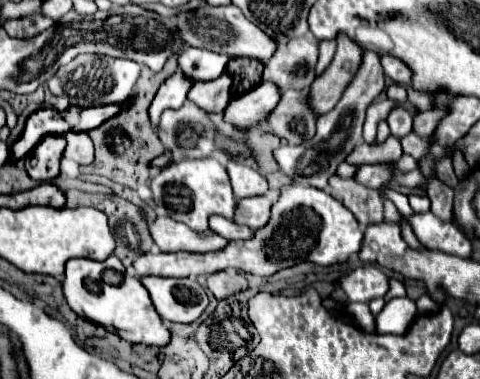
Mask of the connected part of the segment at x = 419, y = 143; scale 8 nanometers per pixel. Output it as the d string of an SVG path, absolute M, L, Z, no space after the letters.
M413 131L399 139L399 143L401 143L401 147L403 147L403 153L415 157L415 161L421 161L421 159L425 159L425 157L429 155L431 141L433 141L433 135L421 137L421 135L413 133Z

